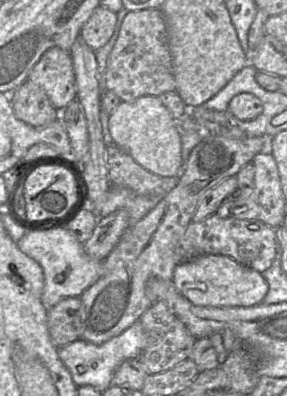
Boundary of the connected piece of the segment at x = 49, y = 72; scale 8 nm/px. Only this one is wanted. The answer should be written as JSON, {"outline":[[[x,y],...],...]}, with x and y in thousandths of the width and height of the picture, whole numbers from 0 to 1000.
{"outline":[[[171,121],[108,174],[94,202],[129,212],[195,275],[265,250],[261,192],[244,131]]]}

